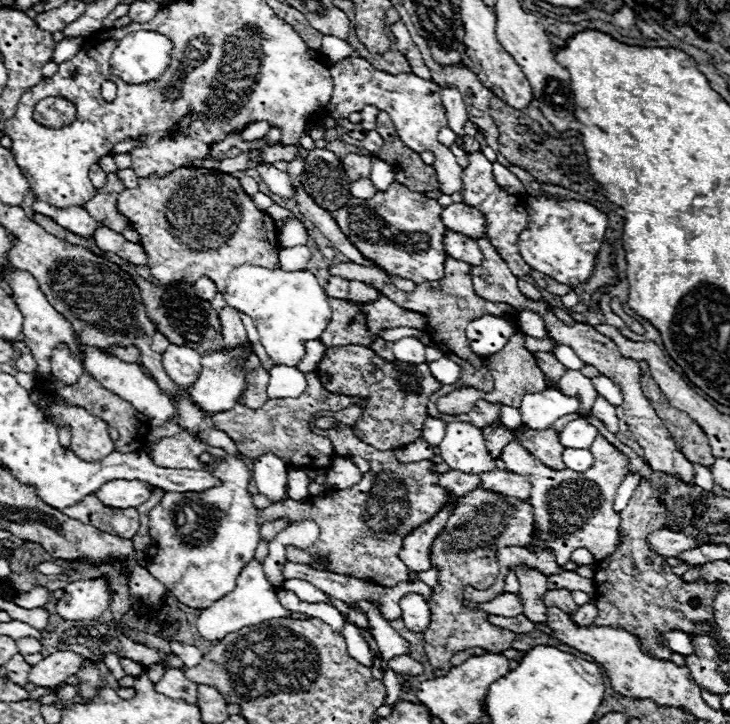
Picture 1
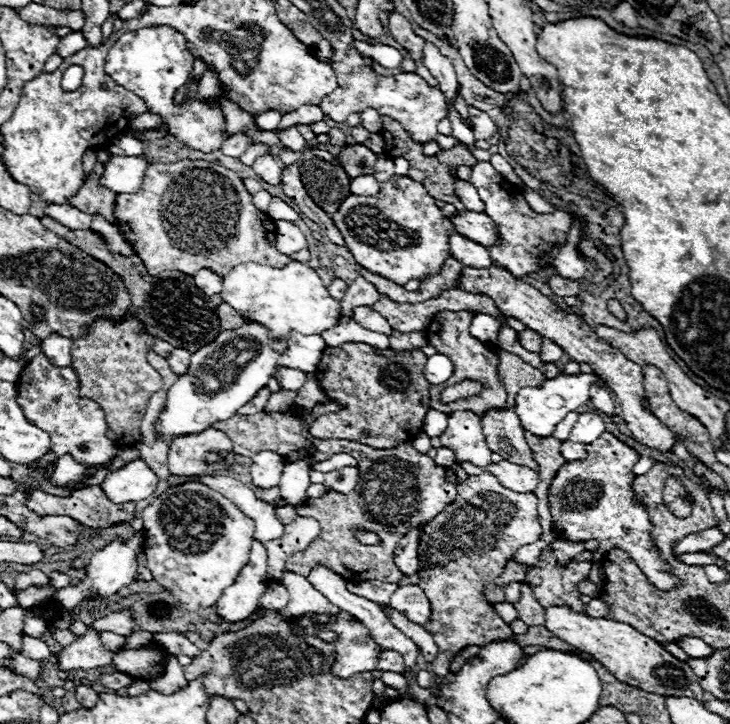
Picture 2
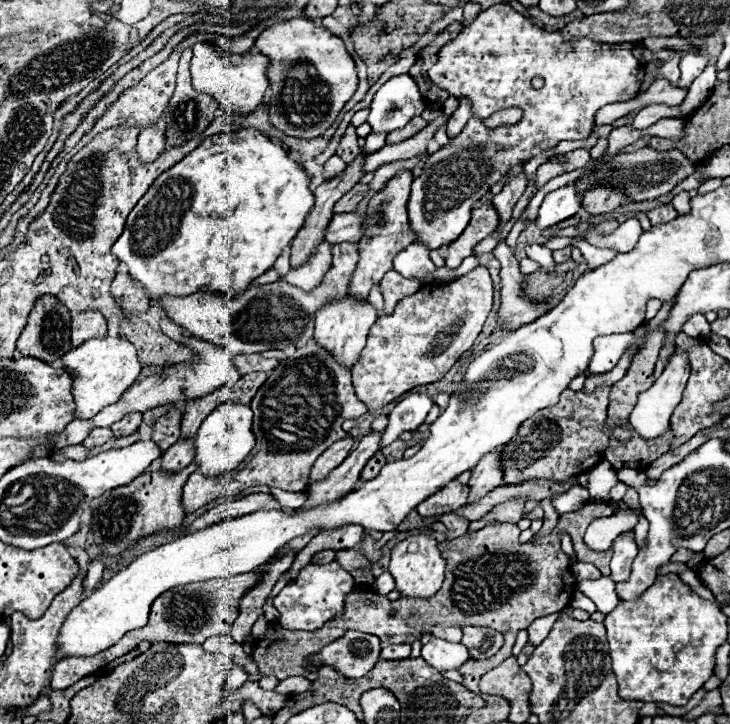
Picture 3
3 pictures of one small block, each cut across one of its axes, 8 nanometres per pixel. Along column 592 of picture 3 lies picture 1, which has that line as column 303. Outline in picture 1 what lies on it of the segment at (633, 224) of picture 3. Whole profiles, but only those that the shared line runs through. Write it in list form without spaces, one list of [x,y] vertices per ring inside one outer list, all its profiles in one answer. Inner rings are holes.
[[[290,220],[282,226],[282,230],[278,234],[278,240],[280,240],[280,248],[294,248],[294,246],[306,244],[308,234],[306,234],[306,228],[302,226],[302,222]]]

